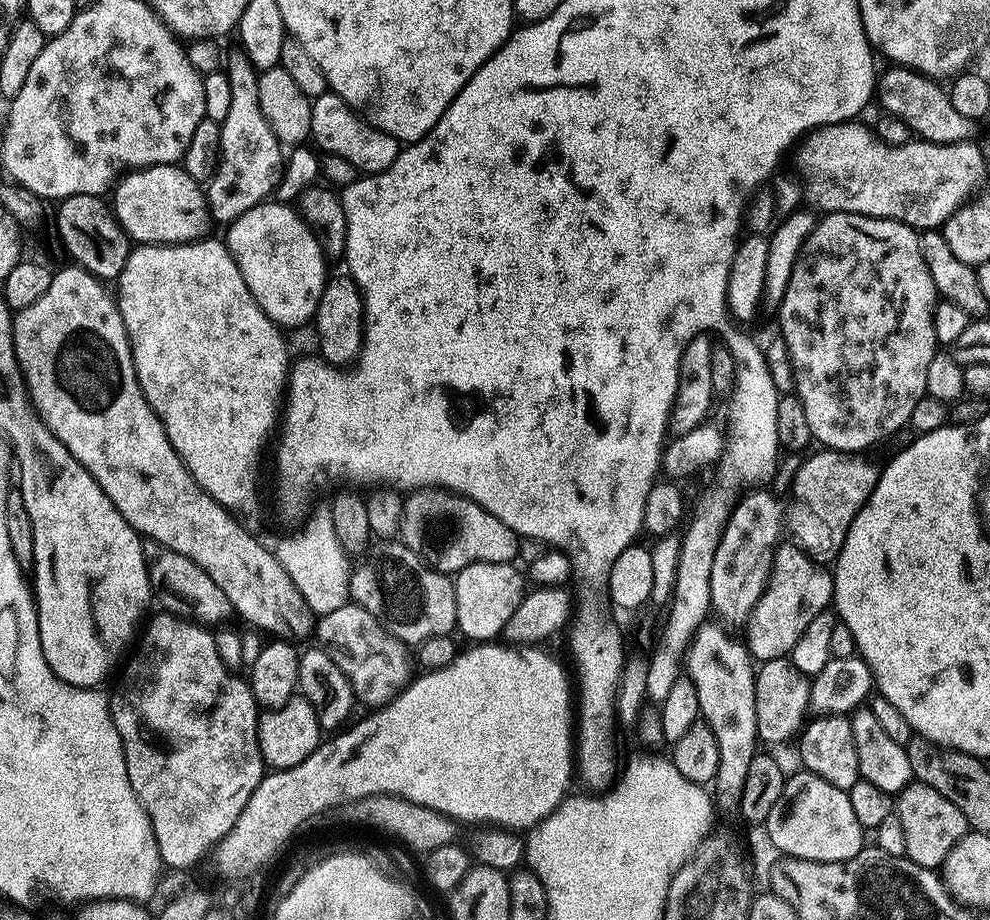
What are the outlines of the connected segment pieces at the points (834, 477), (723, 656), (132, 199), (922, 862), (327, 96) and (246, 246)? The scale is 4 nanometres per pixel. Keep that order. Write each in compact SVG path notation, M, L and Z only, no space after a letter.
M821 449L820 452L808 457L798 468L793 480L792 490L795 496L806 504L809 512L817 520L792 520L786 524L787 531L791 532L791 539L816 563L830 564L835 561L841 550L842 542L850 528L850 522L857 516L874 486L879 480L879 469L874 468L863 455L857 453L838 452L832 449Z
M705 622L694 633L683 659L687 679L698 694L703 723L714 730L718 738L718 774L714 781L714 800L724 808L735 809L740 802L742 785L750 762L758 754L754 682L756 668L747 643L735 640L723 623Z
M152 164L148 168L138 168L121 175L111 189L110 207L116 221L124 227L129 241L141 244L191 244L209 235L210 217L208 200L201 181L190 178L182 166L176 164Z
M919 782L906 785L894 800L894 815L902 822L906 830L906 850L904 856L918 866L939 869L946 862L950 850L970 830L966 818L962 818L962 810L954 806L954 802L942 798L934 786L926 786Z
M331 90L312 100L310 130L311 143L321 153L346 159L360 174L386 171L400 157L402 151L401 141L372 127L367 120L353 112L352 107L342 97Z
M270 203L254 205L227 225L226 243L257 306L281 329L295 330L315 317L330 279L329 261L321 237L291 203Z

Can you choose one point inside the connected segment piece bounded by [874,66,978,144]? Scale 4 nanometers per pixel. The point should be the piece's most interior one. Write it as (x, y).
(917, 100)

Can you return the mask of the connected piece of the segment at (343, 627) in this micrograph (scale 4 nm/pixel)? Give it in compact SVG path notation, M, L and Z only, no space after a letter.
M355 602L338 606L330 614L319 617L314 629L314 640L324 653L334 658L336 665L346 674L356 693L357 701L372 710L389 704L401 688L410 683L408 676L408 652L401 641L389 636L368 611Z

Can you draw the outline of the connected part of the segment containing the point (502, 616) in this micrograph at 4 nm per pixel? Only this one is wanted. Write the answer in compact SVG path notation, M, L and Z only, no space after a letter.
M474 562L455 573L456 628L472 642L492 642L503 633L506 622L510 622L514 610L526 594L526 576L516 569L515 563Z

